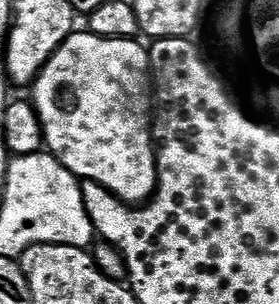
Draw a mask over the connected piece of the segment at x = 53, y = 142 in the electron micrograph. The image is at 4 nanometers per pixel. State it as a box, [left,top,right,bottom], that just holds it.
[31,31,156,206]

